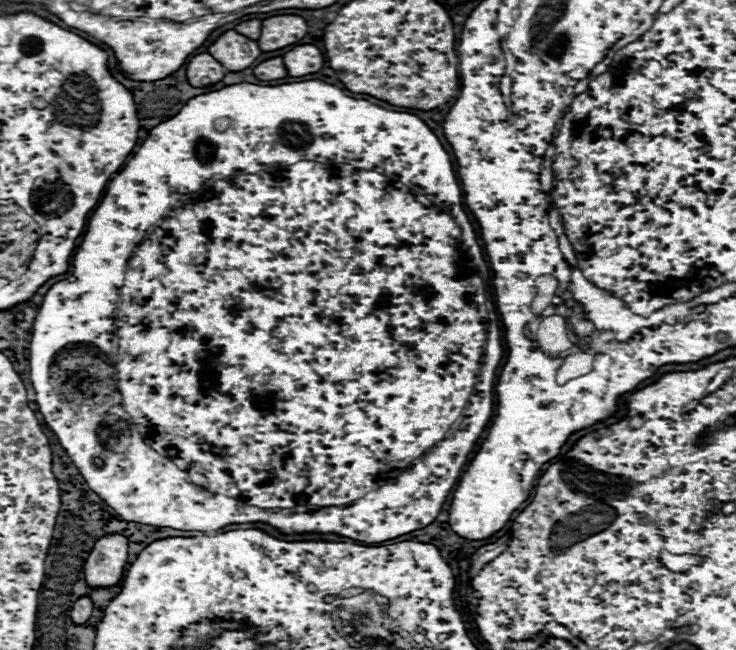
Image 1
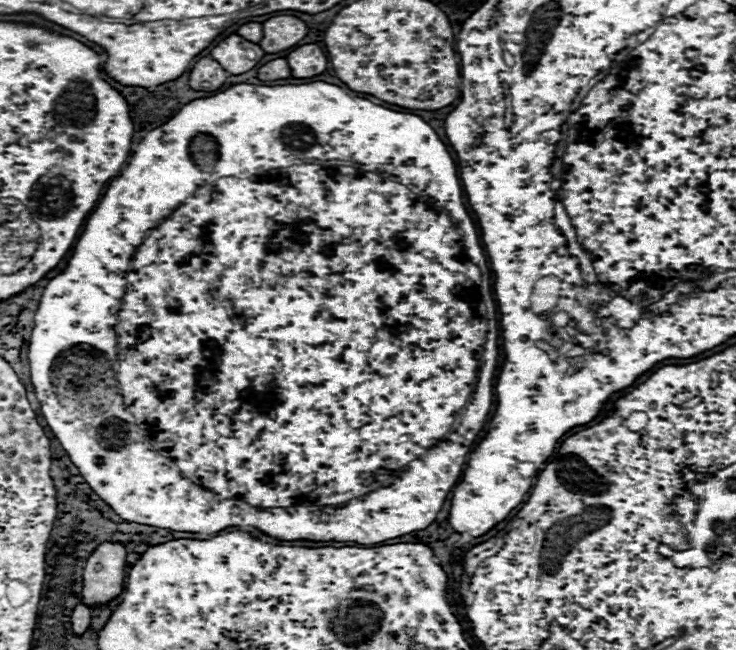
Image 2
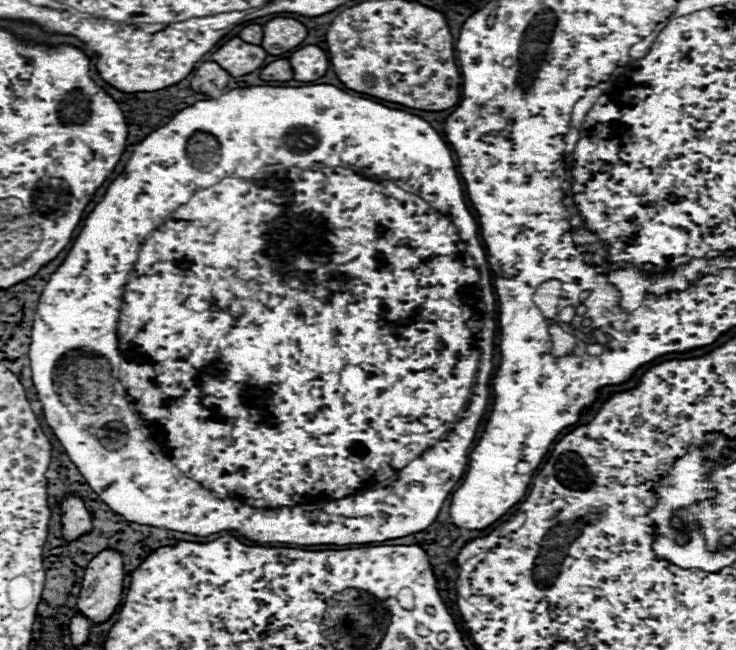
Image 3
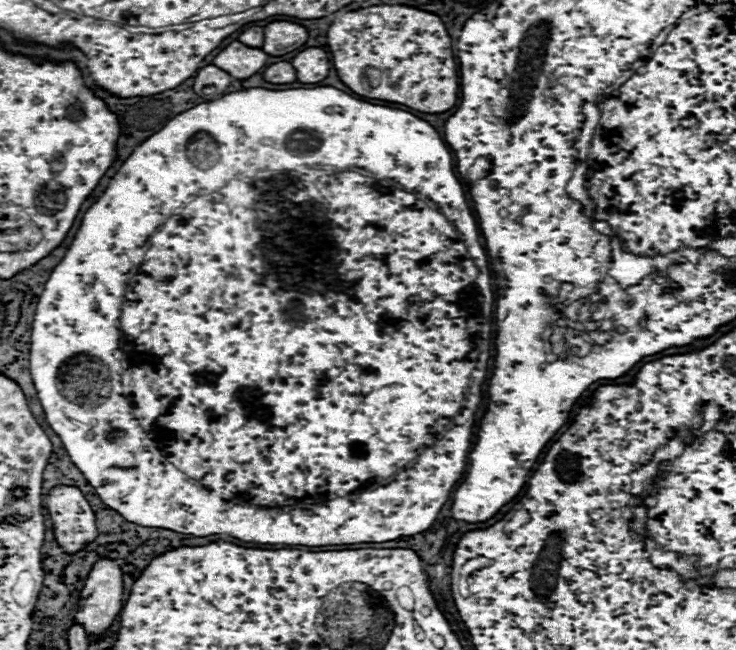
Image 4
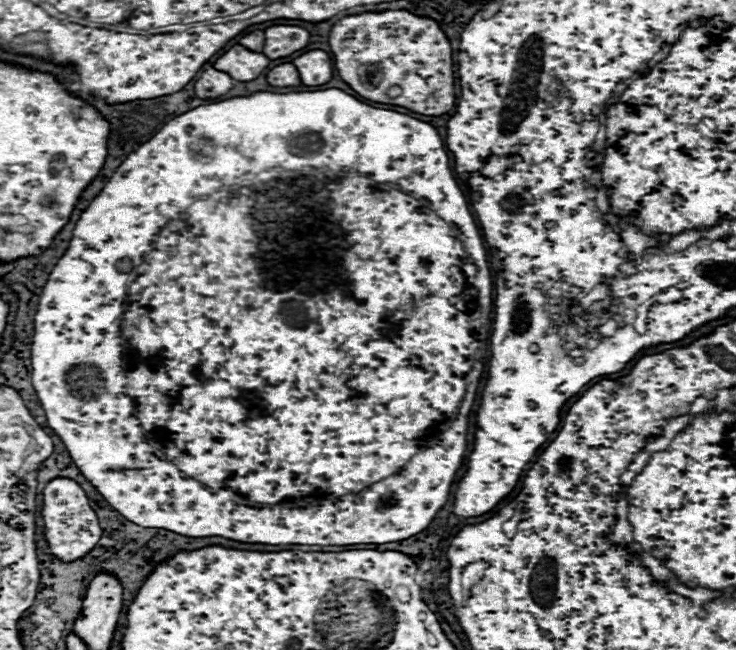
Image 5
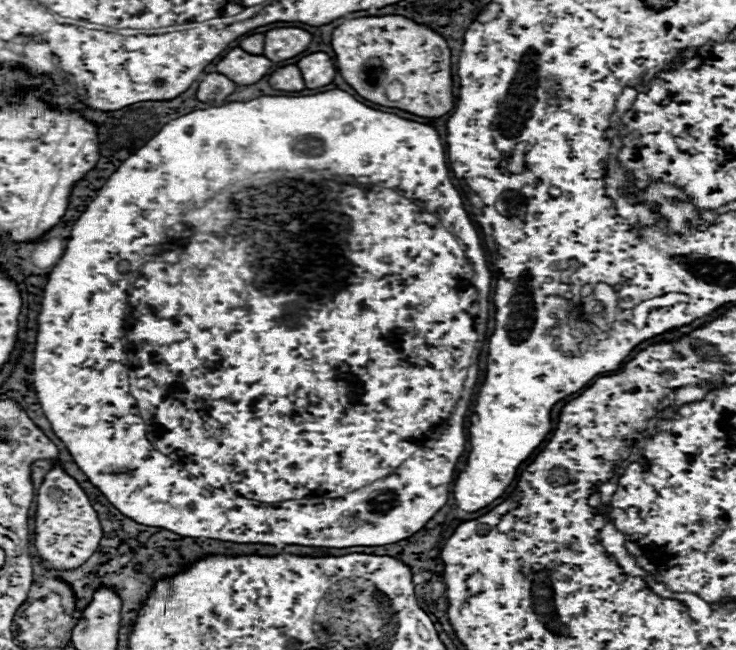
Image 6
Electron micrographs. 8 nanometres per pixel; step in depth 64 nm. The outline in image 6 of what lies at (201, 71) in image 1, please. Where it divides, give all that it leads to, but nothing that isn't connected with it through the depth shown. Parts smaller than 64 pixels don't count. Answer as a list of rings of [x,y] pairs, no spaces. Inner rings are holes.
[[[210,72],[200,82],[198,92],[196,92],[196,98],[200,102],[206,102],[206,104],[220,104],[234,90],[236,90],[236,84],[230,78],[226,78],[224,74],[218,74],[218,72]]]

